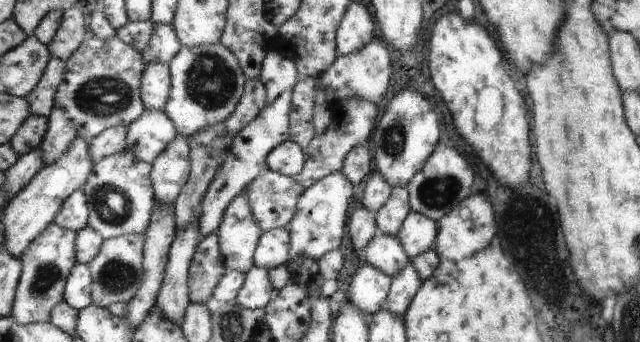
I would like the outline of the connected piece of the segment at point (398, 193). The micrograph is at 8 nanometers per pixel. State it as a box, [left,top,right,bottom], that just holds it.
[375,186,410,238]

